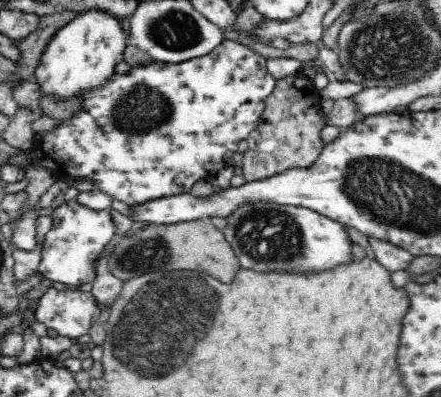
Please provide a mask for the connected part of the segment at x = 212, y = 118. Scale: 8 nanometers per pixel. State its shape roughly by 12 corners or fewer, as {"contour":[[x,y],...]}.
{"contour":[[260,53],[133,66],[33,161],[129,206],[231,166],[277,83]]}

